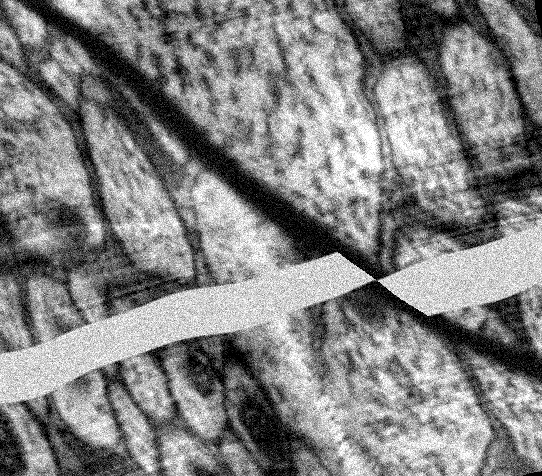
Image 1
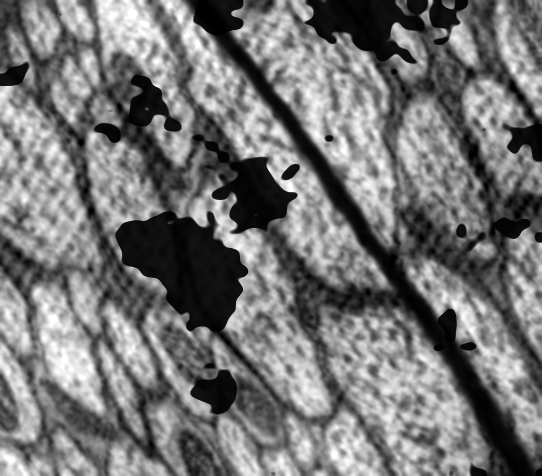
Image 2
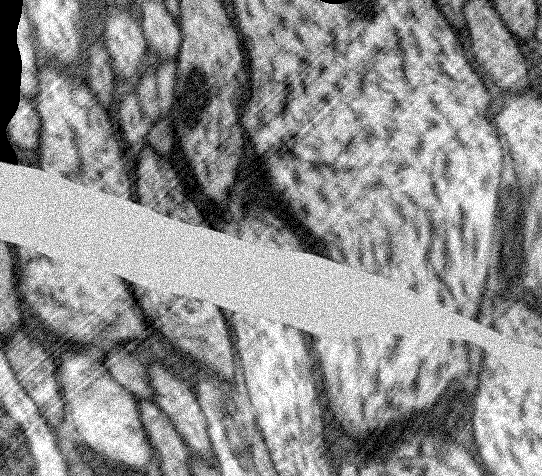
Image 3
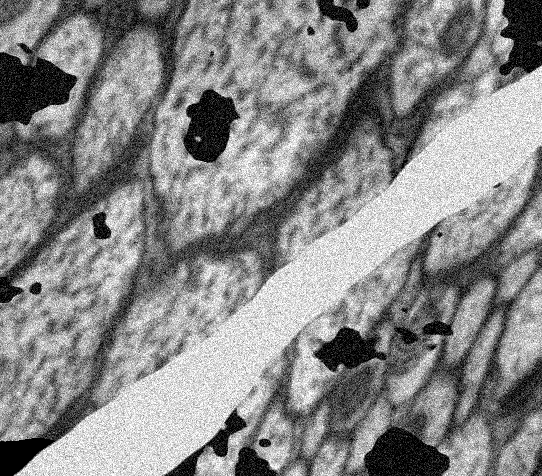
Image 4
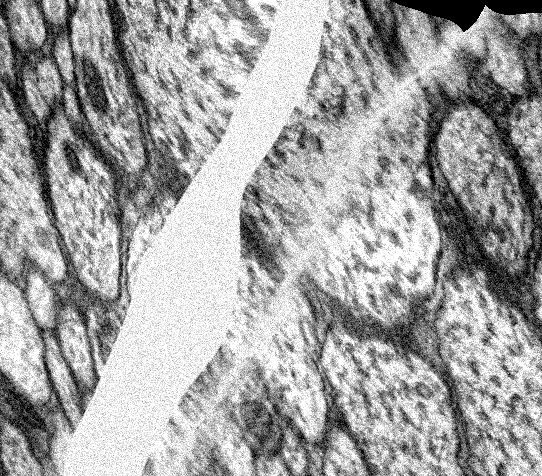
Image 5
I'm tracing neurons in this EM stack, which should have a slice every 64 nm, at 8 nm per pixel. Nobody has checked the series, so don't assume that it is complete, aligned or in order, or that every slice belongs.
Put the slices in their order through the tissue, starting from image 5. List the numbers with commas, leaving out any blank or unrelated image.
5, 4, 2, 3, 1

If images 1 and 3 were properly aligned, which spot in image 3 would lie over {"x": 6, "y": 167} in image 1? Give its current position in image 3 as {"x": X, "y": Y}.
{"x": 44, "y": 283}

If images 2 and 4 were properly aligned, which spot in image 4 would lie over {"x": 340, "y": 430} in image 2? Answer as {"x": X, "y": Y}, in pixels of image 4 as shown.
{"x": 279, "y": 432}

